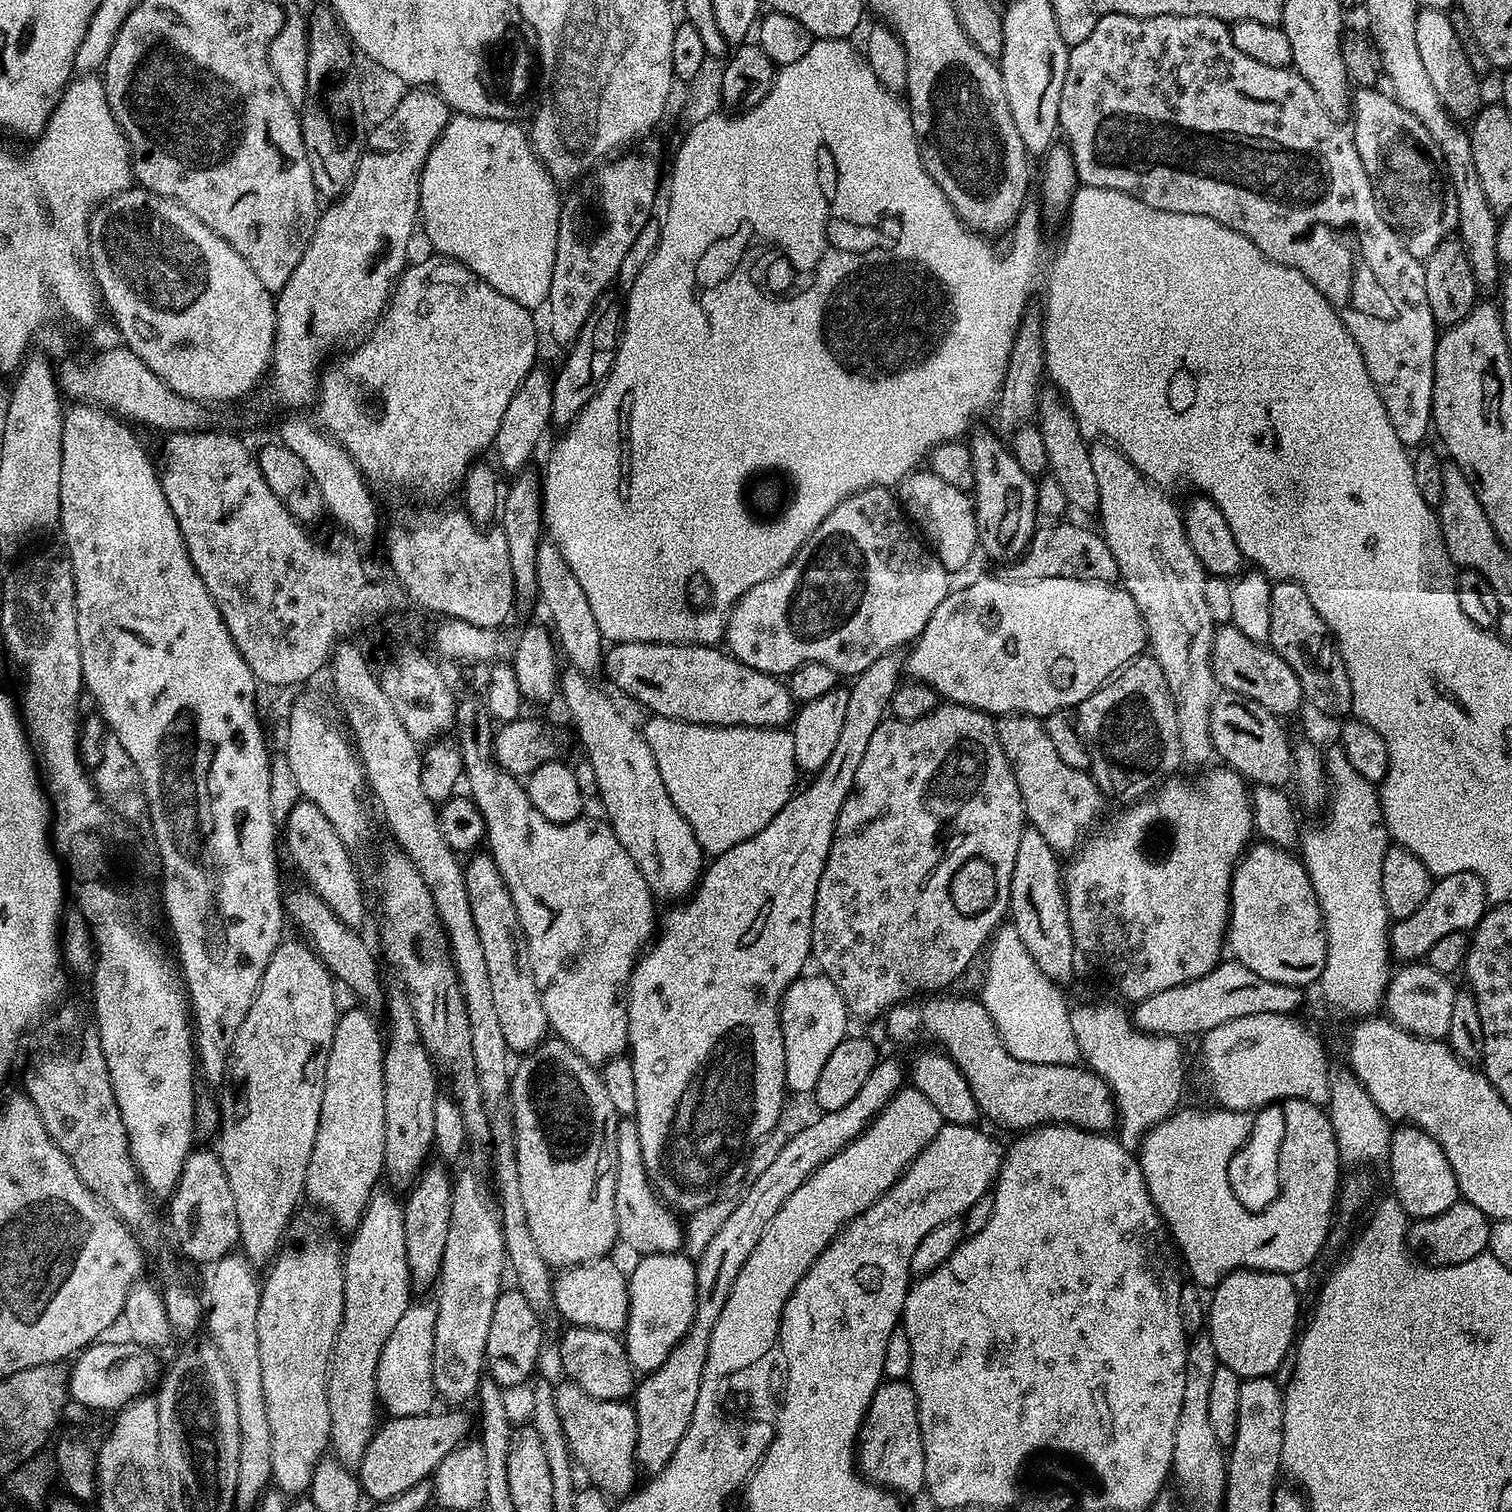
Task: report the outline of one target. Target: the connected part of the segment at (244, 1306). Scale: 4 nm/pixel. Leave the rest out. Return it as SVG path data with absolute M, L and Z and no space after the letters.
M229 1254L224 1256L215 1264L211 1265L208 1276L208 1300L206 1296L206 1328L209 1328L210 1338L222 1354L222 1358L226 1362L226 1366L230 1370L230 1378L234 1382L234 1392L238 1398L238 1434L240 1435L240 1445L238 1446L238 1486L236 1487L236 1508L248 1508L248 1510L255 1509L256 1505L260 1503L261 1496L269 1491L270 1485L273 1483L272 1479L272 1463L273 1463L273 1447L274 1437L270 1434L270 1414L266 1414L266 1390L262 1390L262 1358L258 1358L258 1302L260 1301L260 1289L262 1287L261 1281L256 1280L257 1269L249 1262L248 1257L243 1254Z

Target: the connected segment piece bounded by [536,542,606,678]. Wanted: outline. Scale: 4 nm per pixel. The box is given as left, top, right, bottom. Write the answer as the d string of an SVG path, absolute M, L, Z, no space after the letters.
M551 542L537 543L538 562L538 590L540 591L539 603L544 603L544 608L548 611L548 616L552 619L550 623L551 631L554 633L555 643L564 651L567 663L576 668L583 676L592 678L601 671L604 663L606 651L606 641L600 635L598 622L594 614L590 611L590 601L586 598L586 593L582 590L582 585L578 583L578 578L574 578L574 570L570 570L570 562L562 558L562 550Z

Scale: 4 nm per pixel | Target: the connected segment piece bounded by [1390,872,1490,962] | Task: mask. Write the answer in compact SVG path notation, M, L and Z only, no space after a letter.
M1459 872L1439 877L1433 883L1430 894L1410 918L1395 921L1390 928L1390 952L1400 962L1412 962L1423 957L1434 946L1434 942L1455 932L1471 933L1482 919L1490 901L1482 878L1473 872Z

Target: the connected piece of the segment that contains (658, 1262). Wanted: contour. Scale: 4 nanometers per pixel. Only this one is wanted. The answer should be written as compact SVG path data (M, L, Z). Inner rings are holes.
M682 1252L643 1255L639 1260L627 1277L628 1318L624 1341L633 1367L647 1374L666 1360L689 1329L697 1304L697 1278L693 1259Z

